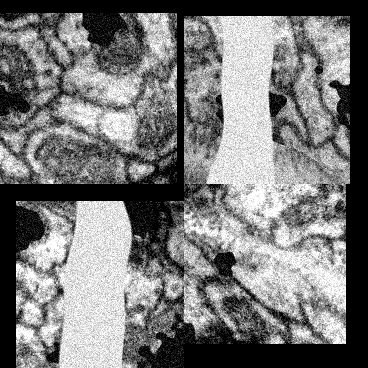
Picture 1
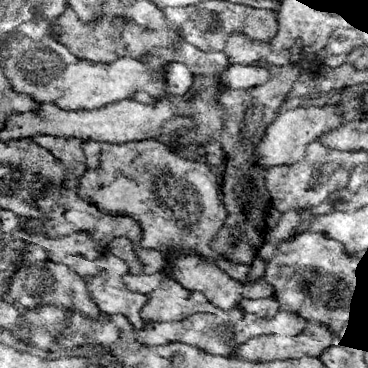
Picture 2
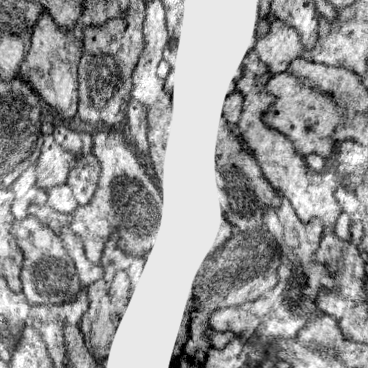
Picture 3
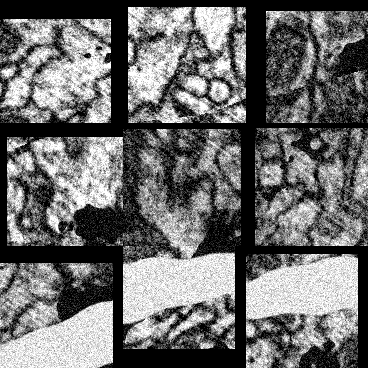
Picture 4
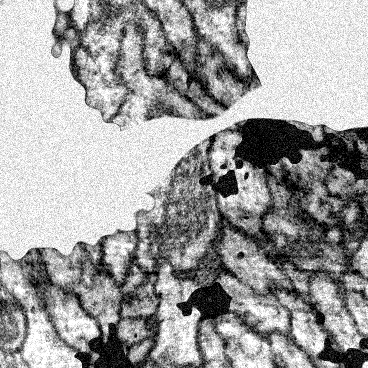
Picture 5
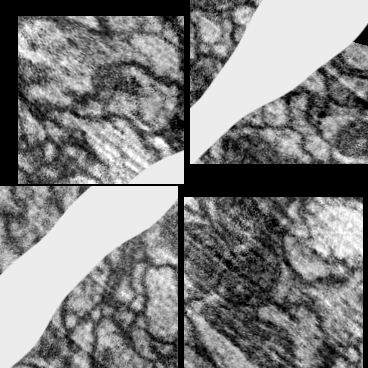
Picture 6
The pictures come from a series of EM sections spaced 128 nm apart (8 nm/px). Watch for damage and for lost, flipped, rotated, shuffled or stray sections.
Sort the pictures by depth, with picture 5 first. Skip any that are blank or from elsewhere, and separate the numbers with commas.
5, 2, 4, 3, 6, 1

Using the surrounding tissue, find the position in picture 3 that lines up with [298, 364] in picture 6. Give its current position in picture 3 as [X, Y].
[301, 334]

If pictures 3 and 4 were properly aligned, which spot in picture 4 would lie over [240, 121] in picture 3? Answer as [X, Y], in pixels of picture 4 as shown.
[162, 95]

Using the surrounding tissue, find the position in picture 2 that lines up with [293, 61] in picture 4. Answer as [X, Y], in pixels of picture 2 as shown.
[38, 201]

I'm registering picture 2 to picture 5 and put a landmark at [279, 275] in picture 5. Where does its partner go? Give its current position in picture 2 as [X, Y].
[272, 133]

